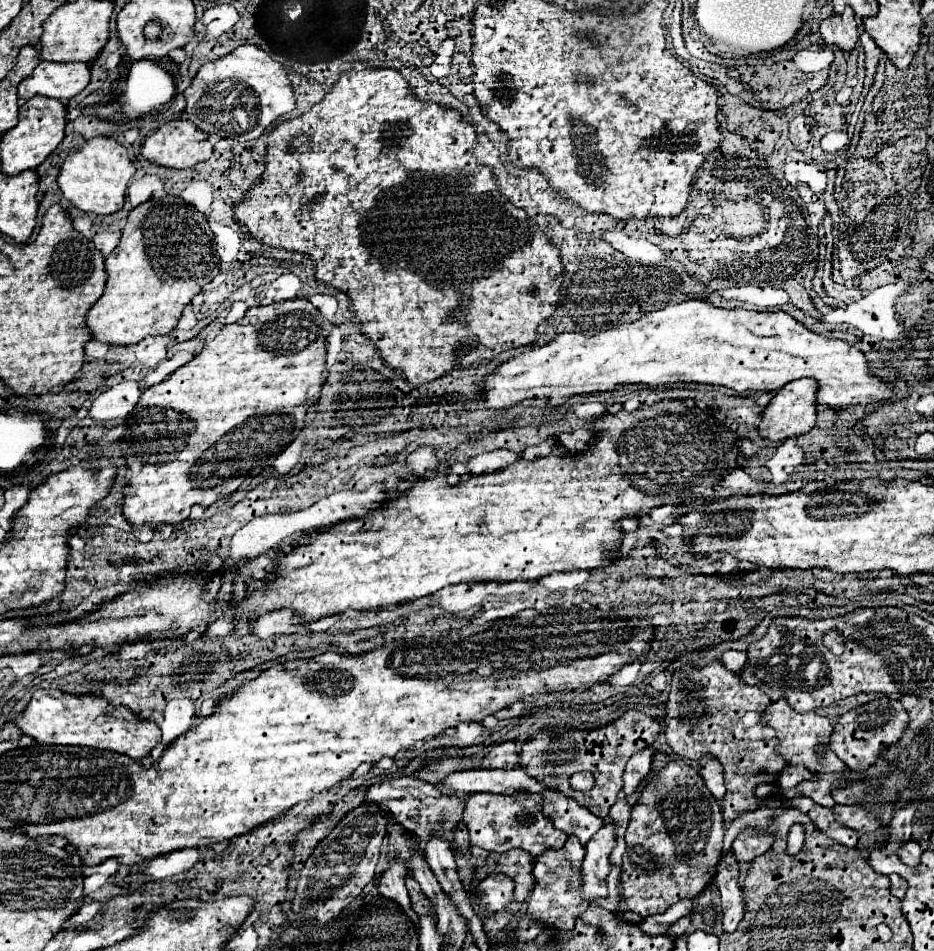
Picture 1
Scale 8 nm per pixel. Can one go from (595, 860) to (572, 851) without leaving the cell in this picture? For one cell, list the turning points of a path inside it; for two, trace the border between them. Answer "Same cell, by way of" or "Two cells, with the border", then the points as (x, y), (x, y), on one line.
Two cells, with the border (585, 846), (585, 857), (582, 863), (582, 891), (585, 900), (589, 901), (591, 904)

